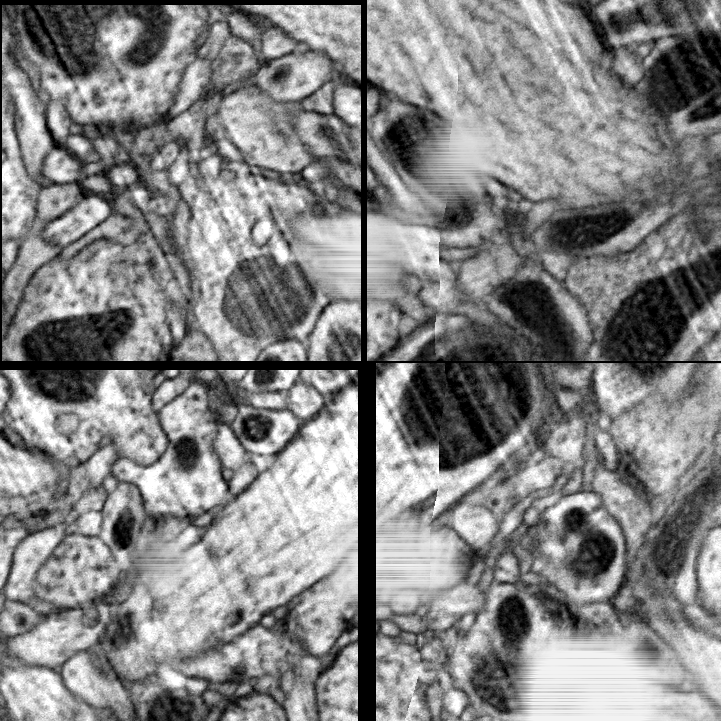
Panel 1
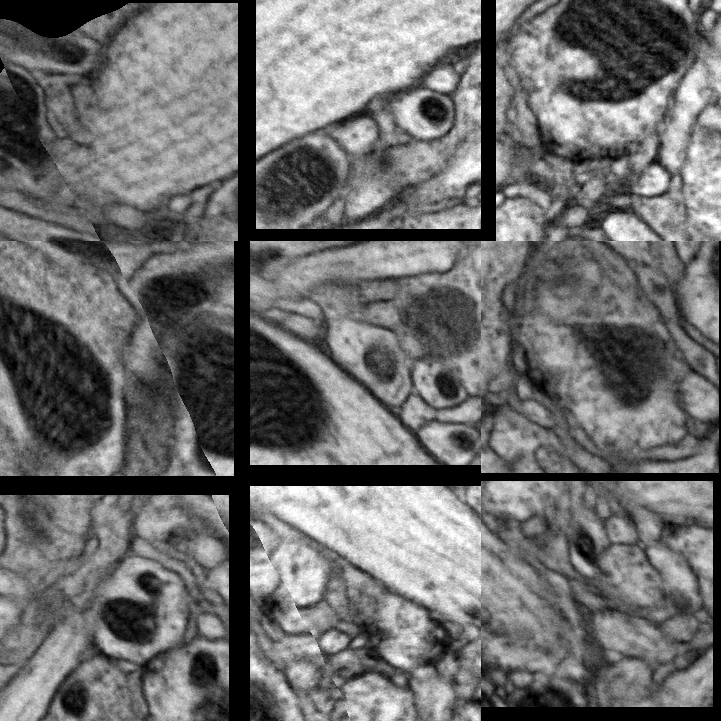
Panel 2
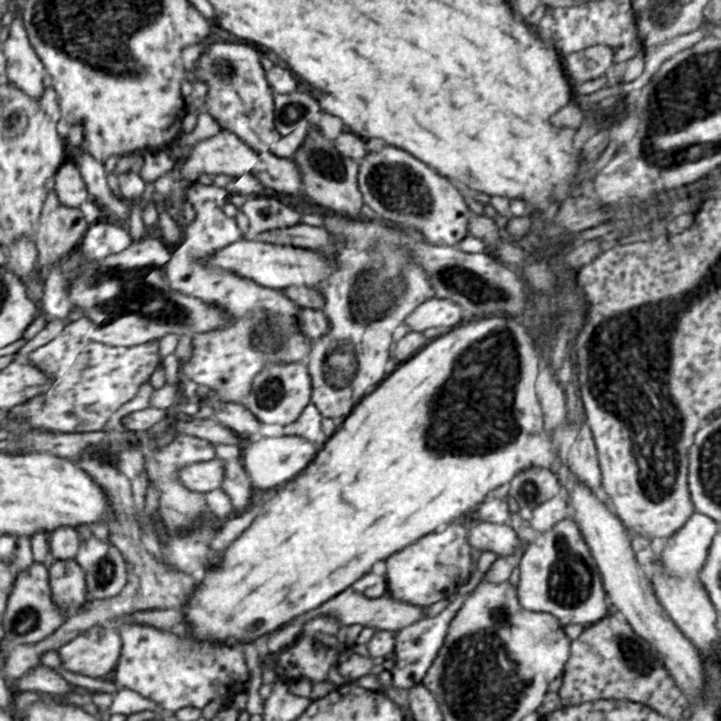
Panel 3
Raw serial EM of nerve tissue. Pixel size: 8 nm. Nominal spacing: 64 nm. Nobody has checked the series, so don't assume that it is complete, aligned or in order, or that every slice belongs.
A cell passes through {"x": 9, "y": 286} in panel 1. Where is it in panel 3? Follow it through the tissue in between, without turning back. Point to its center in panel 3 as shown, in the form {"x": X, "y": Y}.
{"x": 59, "y": 231}

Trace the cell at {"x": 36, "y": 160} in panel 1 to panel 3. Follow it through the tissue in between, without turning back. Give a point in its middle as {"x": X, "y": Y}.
{"x": 24, "y": 68}

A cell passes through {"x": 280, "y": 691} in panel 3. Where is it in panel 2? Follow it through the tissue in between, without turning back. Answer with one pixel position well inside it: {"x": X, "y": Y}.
{"x": 437, "y": 698}

